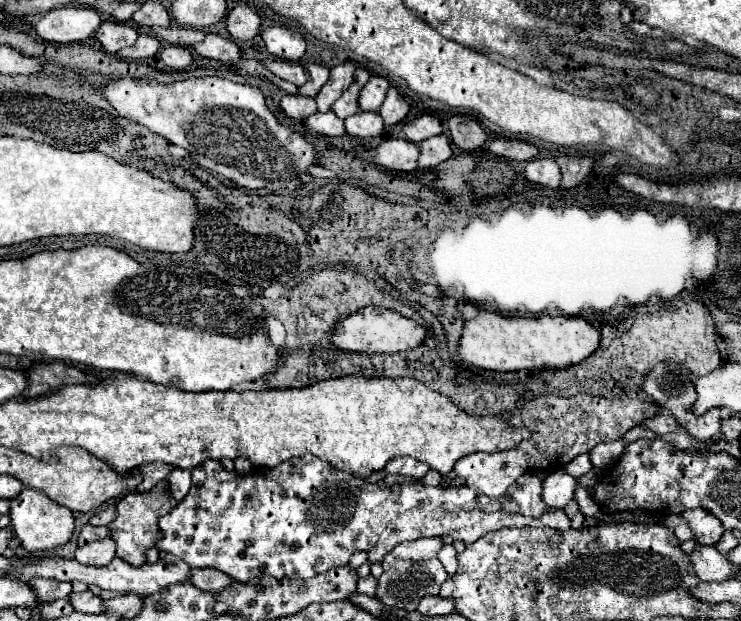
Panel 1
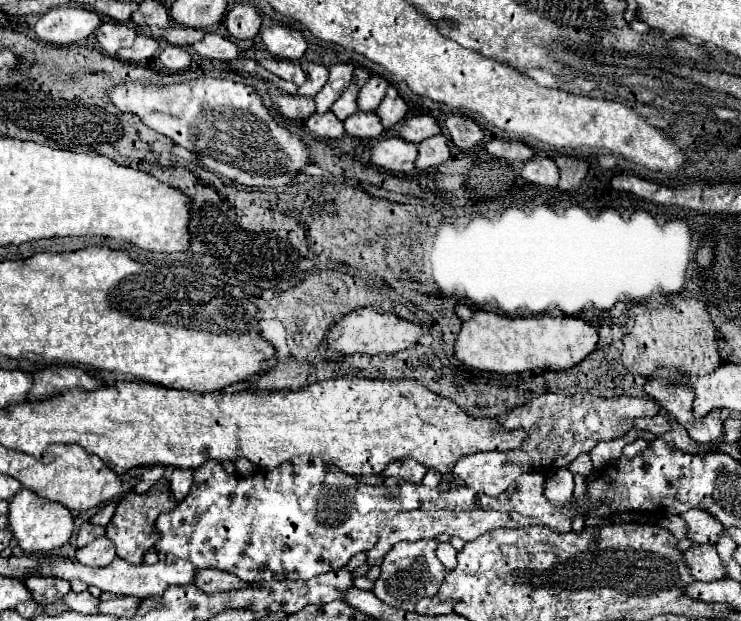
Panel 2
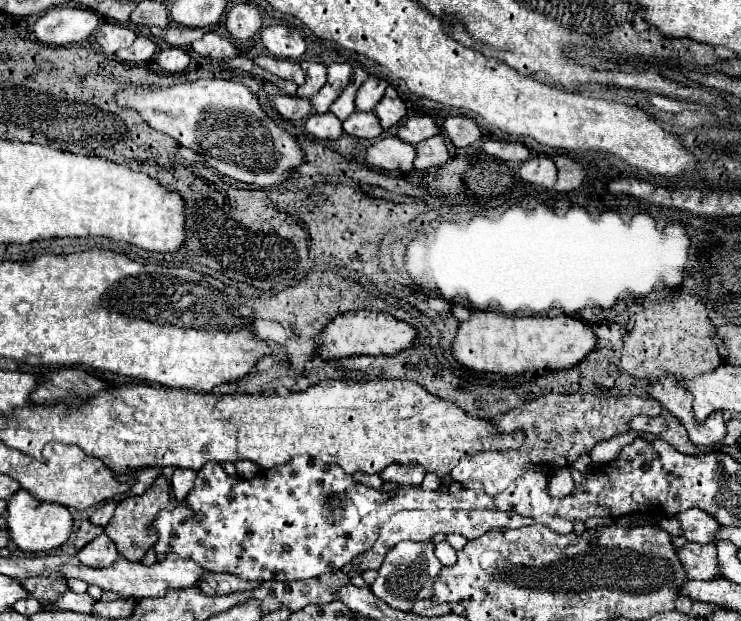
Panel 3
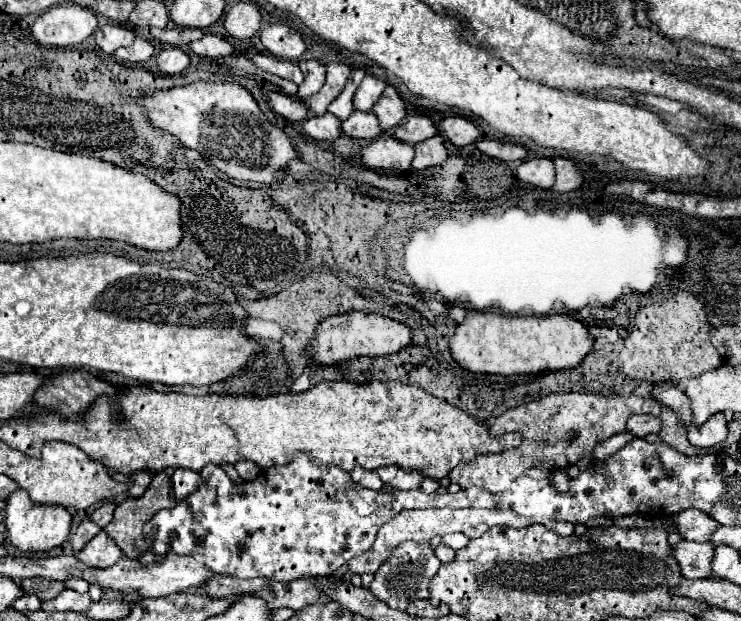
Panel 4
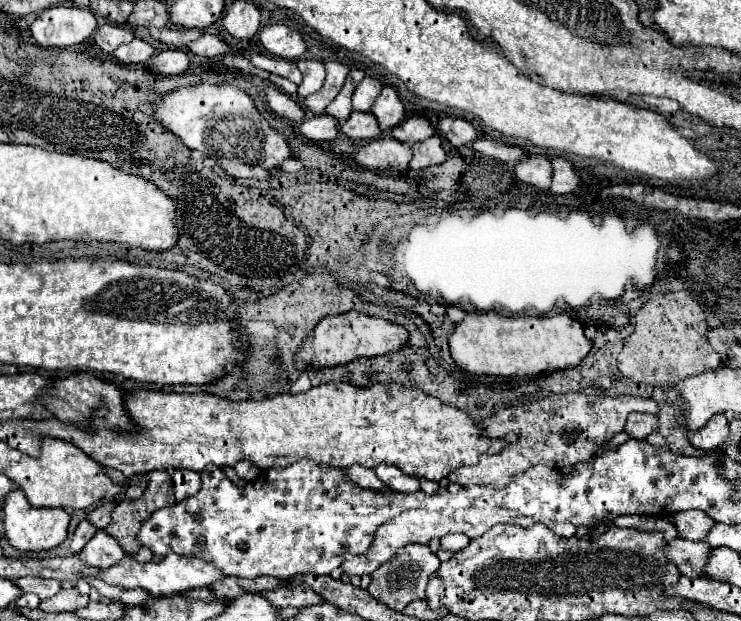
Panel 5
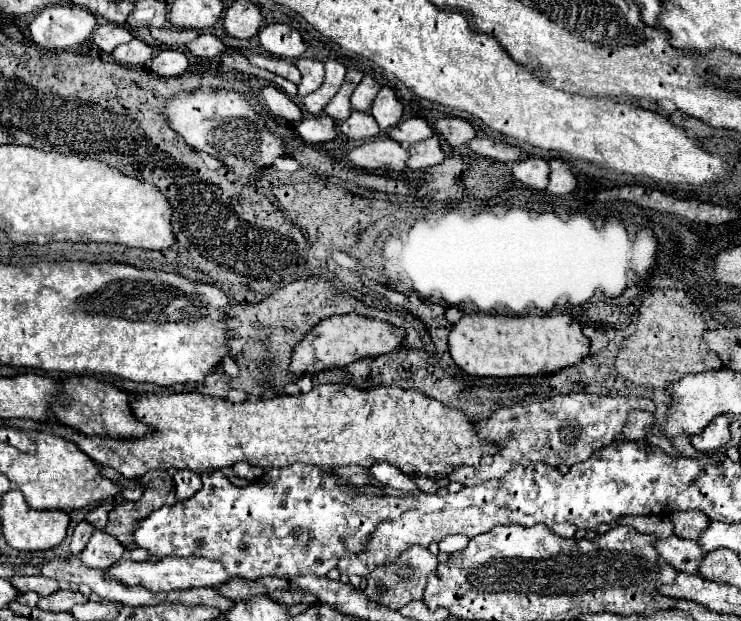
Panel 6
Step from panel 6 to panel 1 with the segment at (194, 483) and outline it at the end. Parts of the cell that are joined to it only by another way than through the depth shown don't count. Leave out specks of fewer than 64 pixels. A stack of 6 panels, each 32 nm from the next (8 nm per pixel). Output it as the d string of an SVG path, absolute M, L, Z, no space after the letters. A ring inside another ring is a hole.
M174 468L168 476L168 482L170 482L170 492L172 496L180 502L188 490L190 490L190 484L192 484L192 474L190 470L182 470L182 468Z

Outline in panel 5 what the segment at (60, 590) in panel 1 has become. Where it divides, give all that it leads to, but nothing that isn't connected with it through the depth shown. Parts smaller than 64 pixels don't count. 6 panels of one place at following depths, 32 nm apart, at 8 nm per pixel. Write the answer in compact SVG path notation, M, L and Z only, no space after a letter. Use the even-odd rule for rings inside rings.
M16 578L14 584L22 590L22 592L34 592L40 598L48 598L54 596L56 592L60 592L60 582L58 580L48 580L48 578Z

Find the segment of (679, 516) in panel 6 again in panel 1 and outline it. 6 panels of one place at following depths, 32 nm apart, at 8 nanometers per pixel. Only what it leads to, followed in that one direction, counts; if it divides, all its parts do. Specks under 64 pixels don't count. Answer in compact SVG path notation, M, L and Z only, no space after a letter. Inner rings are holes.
M694 508L694 510L686 510L682 516L690 524L694 540L698 544L716 544L720 540L722 532L724 532L724 526L708 510Z

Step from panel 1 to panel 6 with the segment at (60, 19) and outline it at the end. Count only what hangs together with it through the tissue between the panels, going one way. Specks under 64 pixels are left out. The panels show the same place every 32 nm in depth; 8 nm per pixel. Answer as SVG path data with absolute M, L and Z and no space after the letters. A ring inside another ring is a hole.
M46 6L30 22L32 40L42 48L70 48L82 44L94 30L96 18L78 6Z

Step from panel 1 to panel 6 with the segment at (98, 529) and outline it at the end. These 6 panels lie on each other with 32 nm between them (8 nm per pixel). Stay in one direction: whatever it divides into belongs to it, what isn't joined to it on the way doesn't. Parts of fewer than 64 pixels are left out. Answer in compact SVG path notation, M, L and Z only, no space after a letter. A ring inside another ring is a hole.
M82 520L82 522L74 528L74 534L72 534L72 540L70 540L70 552L72 552L74 556L84 550L84 546L88 544L92 532L94 532L94 528L92 528L86 520Z

